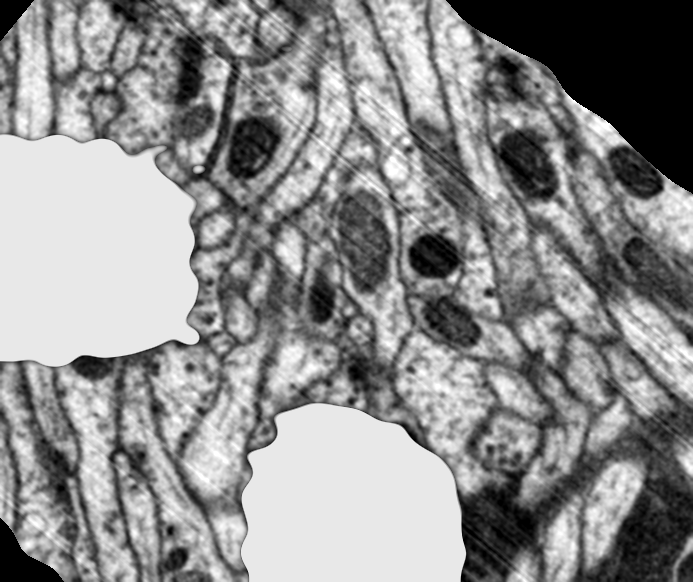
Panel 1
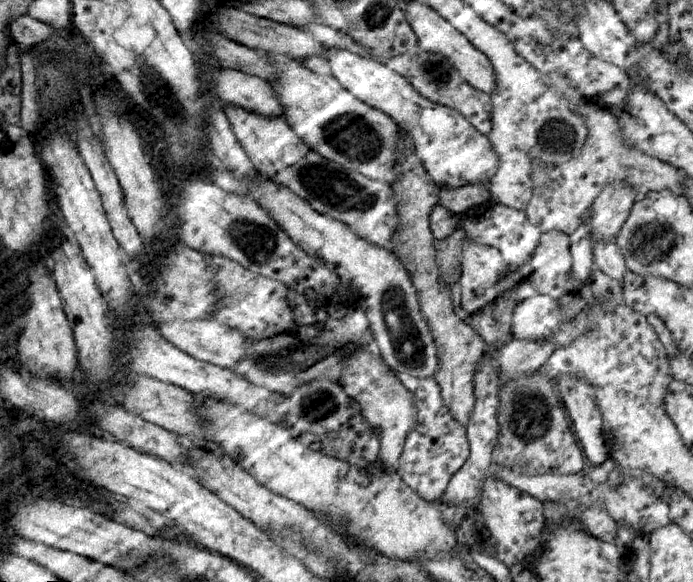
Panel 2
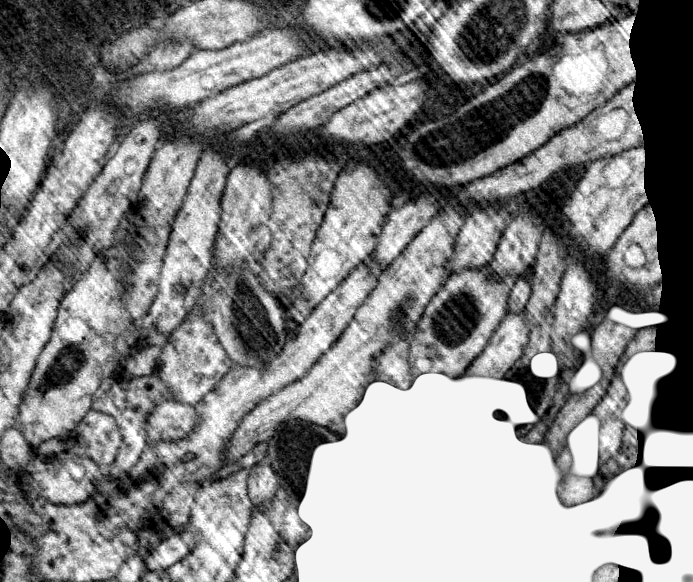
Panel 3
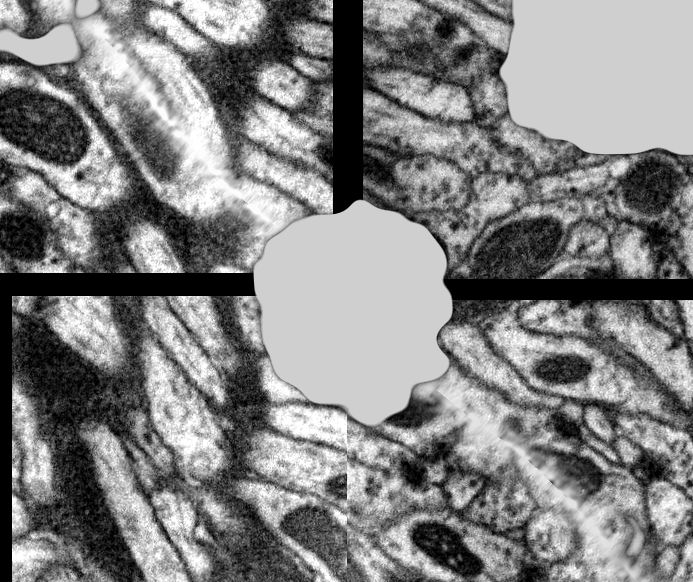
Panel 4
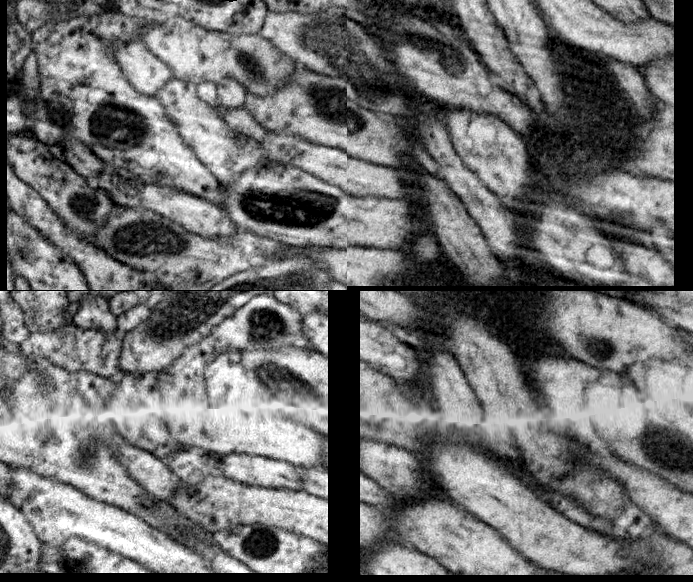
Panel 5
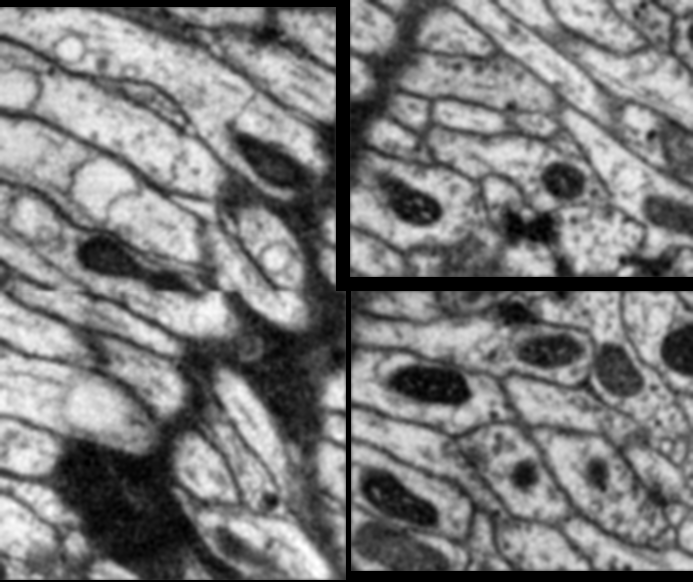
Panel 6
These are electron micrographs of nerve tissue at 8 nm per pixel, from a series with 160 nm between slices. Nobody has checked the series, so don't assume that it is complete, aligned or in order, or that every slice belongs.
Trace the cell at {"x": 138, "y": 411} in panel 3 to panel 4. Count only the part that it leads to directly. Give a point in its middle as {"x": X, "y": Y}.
{"x": 462, "y": 487}

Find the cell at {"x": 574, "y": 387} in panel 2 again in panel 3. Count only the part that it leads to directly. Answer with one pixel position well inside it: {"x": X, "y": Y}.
{"x": 173, "y": 548}

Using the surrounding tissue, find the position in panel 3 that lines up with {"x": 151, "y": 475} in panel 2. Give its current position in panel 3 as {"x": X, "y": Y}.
{"x": 116, "y": 120}

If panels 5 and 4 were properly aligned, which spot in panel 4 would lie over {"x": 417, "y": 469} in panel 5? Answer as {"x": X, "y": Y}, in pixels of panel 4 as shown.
{"x": 291, "y": 101}

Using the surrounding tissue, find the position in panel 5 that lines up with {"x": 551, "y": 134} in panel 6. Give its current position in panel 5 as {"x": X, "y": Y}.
{"x": 148, "y": 445}

